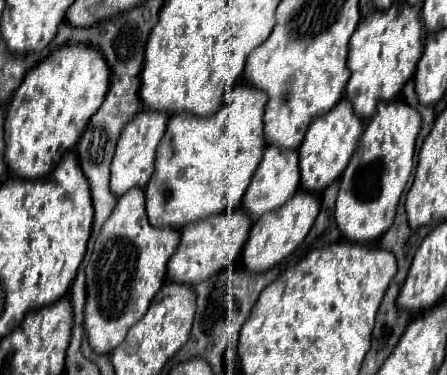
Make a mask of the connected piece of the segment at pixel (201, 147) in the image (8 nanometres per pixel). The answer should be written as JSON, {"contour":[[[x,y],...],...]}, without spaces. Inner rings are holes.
{"contour":[[[234,84],[222,96],[222,106],[210,118],[194,118],[194,114],[172,114],[166,134],[156,148],[156,172],[146,186],[146,212],[152,226],[186,226],[190,222],[208,218],[210,214],[226,212],[228,206],[240,206],[242,194],[248,190],[254,170],[266,148],[262,134],[262,114],[266,110],[266,94],[248,84]]]}

